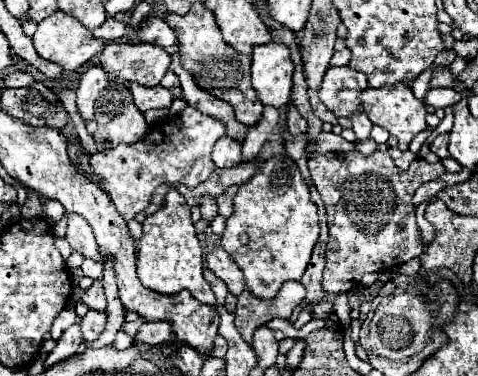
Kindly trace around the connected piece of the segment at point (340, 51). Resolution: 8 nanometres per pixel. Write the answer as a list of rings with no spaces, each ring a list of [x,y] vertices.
[[[336,40],[336,48],[334,48],[334,56],[330,60],[330,66],[348,66],[350,62],[350,50],[346,48],[344,40]]]

